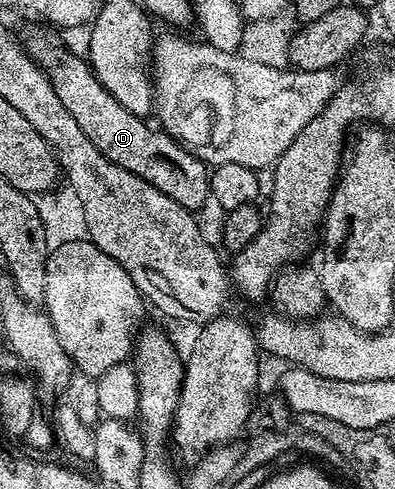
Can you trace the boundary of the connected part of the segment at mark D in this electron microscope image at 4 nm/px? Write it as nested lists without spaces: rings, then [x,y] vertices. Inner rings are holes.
[[[38,27],[27,39],[24,46],[30,52],[30,58],[41,67],[42,72],[50,78],[52,89],[56,89],[56,97],[64,104],[64,109],[76,117],[76,125],[84,129],[84,137],[100,149],[108,161],[136,173],[148,185],[160,189],[172,201],[176,201],[191,213],[198,213],[210,199],[210,171],[207,164],[201,163],[188,148],[182,146],[178,140],[166,134],[157,126],[149,127],[147,120],[136,113],[128,113],[104,85],[94,75],[89,62],[70,51],[65,51],[54,40],[53,30],[45,31]]]

